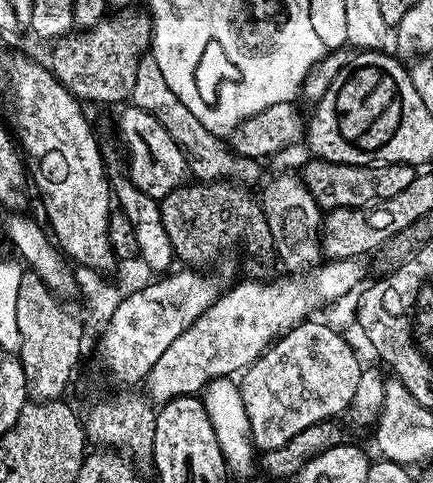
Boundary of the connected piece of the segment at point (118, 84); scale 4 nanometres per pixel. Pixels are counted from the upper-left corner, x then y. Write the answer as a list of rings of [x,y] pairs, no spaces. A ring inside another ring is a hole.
[[[106,19],[100,21],[94,29],[88,31],[77,31],[68,37],[62,37],[56,42],[53,54],[47,60],[48,68],[54,77],[59,79],[63,87],[71,96],[82,103],[94,101],[97,105],[117,105],[128,102],[135,91],[135,79],[137,78],[137,62],[142,56],[143,50],[137,42],[137,29],[128,25],[125,21],[112,21]]]

